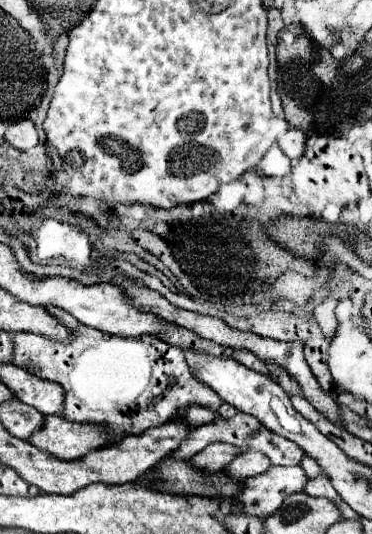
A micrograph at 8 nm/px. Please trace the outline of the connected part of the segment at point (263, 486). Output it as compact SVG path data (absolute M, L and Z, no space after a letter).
M301 465L269 467L263 475L245 479L245 491L233 501L241 501L247 515L271 515L289 495L303 491L307 481L309 477Z

